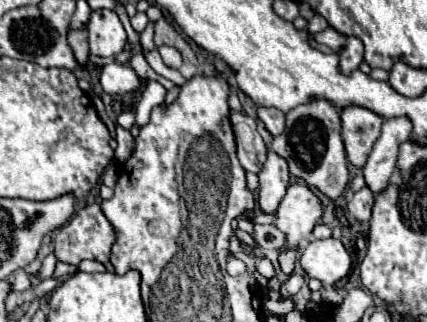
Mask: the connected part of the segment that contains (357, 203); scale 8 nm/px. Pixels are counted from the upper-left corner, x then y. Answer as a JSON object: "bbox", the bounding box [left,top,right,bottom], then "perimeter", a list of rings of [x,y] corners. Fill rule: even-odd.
{"bbox":[347,187,373,223],"perimeter":[[[363,187],[361,191],[353,193],[351,201],[347,203],[347,209],[355,215],[357,221],[367,223],[371,219],[371,209],[373,209],[373,193],[369,193],[369,187]]]}

